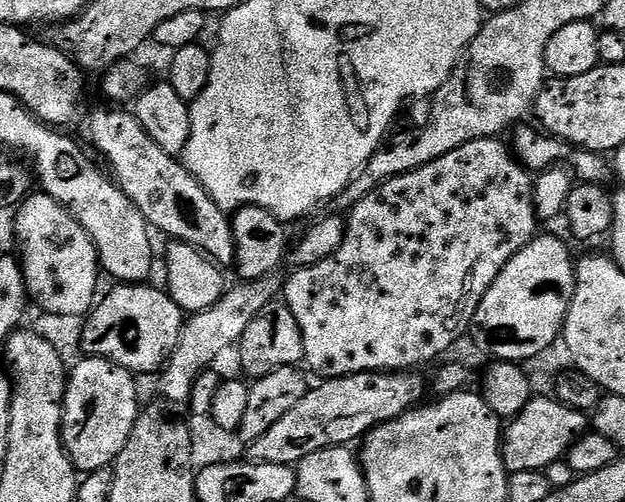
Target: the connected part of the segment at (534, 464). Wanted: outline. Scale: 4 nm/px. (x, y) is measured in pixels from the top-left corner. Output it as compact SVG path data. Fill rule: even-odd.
M535 396L505 426L504 452L506 467L511 473L520 471L546 470L548 466L563 460L569 454L570 446L587 432L588 417L585 412L563 405L553 396Z

